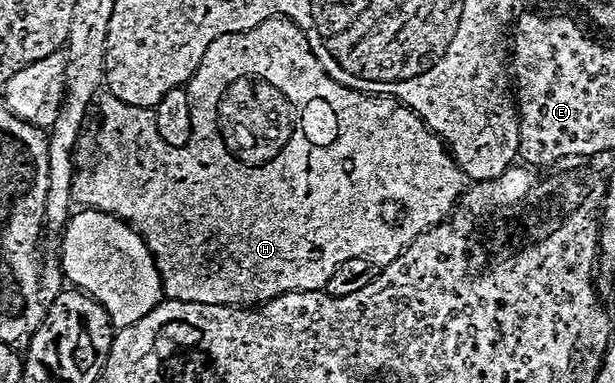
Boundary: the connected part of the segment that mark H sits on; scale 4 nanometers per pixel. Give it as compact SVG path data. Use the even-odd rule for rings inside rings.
M272 17L253 29L228 33L215 39L211 47L207 47L187 88L193 130L191 139L183 146L183 161L189 161L189 173L165 173L165 189L157 189L151 199L143 199L121 211L121 220L129 222L141 234L157 258L164 296L174 301L241 307L296 289L324 290L327 279L331 279L331 271L335 271L335 267L347 259L366 257L378 267L390 265L419 234L424 233L429 226L446 220L467 188L467 178L454 163L453 156L445 148L445 142L422 123L415 111L393 97L364 93L331 79L331 75L323 71L319 59L315 59L303 31L299 31L296 23L285 17ZM385 205L398 205L401 208L401 218L397 222L385 218Z

